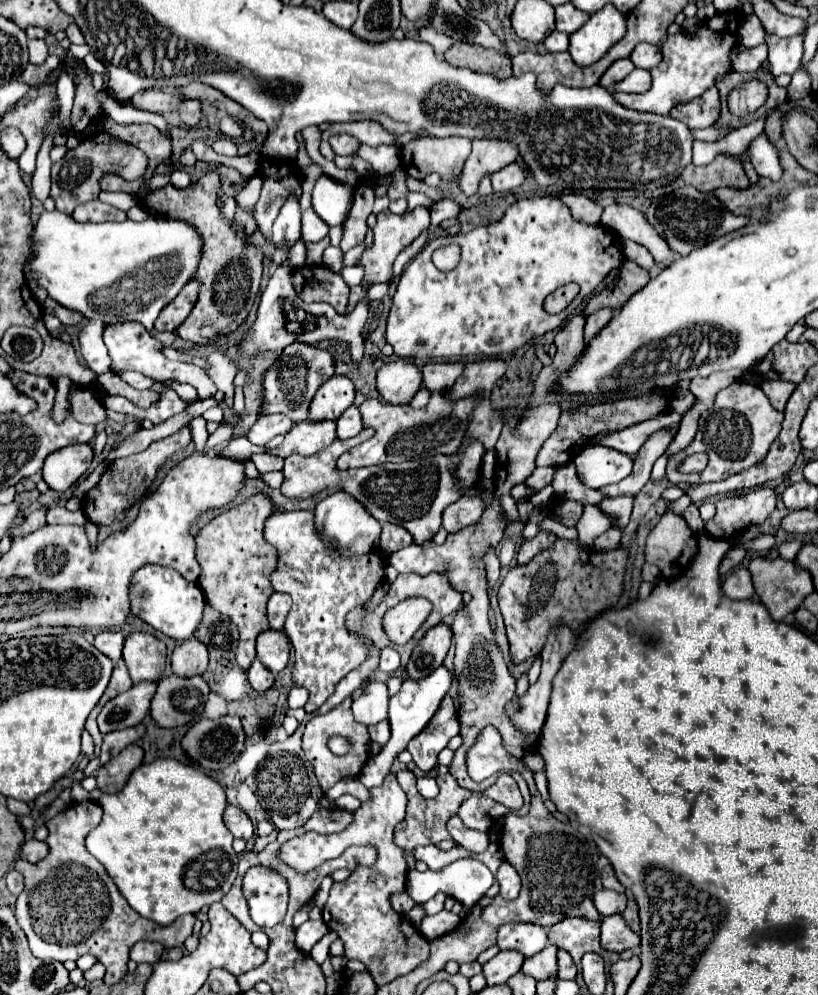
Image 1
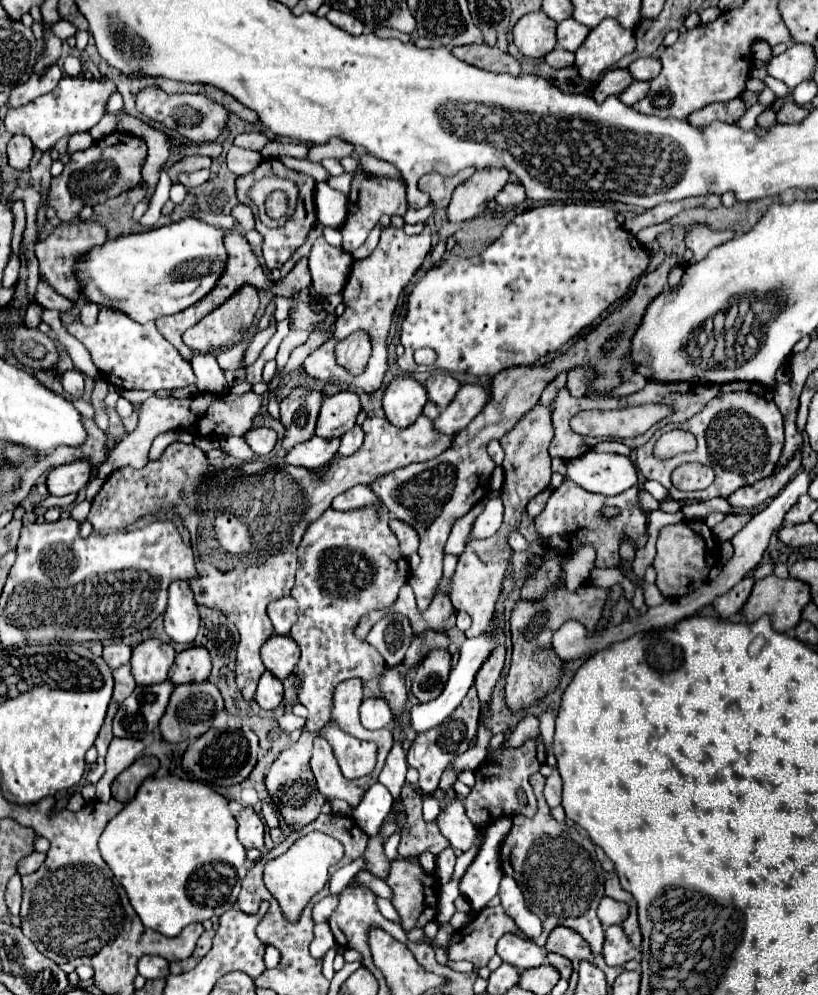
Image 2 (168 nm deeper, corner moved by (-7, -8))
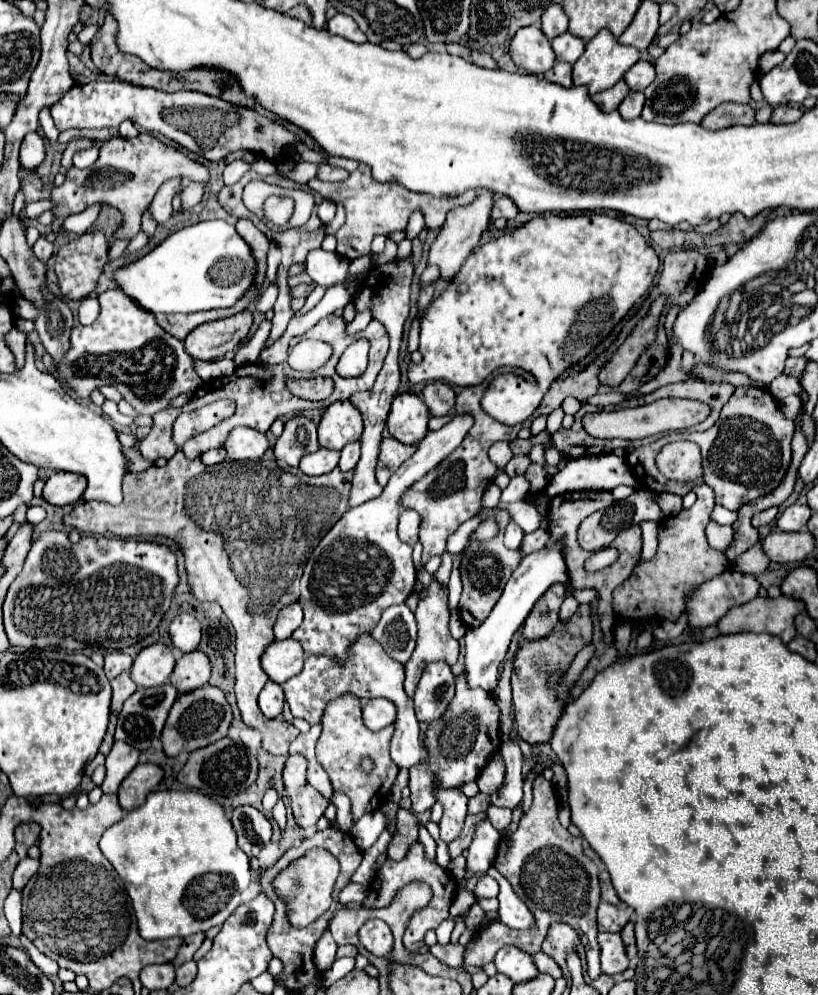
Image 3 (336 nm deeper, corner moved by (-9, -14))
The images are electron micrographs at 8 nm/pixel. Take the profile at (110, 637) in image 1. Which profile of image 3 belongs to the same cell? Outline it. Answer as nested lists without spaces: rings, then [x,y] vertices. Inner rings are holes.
[[[110,652],[104,656],[104,672],[106,672],[108,680],[114,680],[122,672],[130,670],[130,666],[132,666],[132,656],[128,656],[124,652]]]

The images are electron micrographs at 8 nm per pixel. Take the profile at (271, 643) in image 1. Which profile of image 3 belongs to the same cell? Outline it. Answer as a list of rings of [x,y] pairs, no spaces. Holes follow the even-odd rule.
[[[294,638],[274,640],[262,654],[262,668],[270,680],[276,684],[284,684],[292,676],[300,674],[304,662],[304,652],[300,642]]]

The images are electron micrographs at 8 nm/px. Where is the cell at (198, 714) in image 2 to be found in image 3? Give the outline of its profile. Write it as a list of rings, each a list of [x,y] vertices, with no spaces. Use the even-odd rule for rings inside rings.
[[[204,686],[186,694],[180,694],[170,710],[170,716],[166,720],[166,726],[162,730],[162,744],[166,756],[178,756],[182,750],[192,752],[196,748],[208,746],[220,738],[226,736],[226,730],[232,720],[230,704],[224,698],[224,692],[220,688]]]

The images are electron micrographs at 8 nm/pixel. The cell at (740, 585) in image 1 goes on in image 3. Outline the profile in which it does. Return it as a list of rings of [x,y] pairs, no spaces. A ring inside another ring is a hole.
[[[726,570],[724,574],[704,582],[696,594],[688,600],[686,612],[690,626],[706,628],[718,624],[718,620],[732,608],[750,602],[758,594],[758,580],[750,574]]]

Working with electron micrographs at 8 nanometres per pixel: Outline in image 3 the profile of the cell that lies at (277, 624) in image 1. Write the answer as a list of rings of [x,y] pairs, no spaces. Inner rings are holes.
[[[298,602],[286,606],[280,610],[276,622],[274,622],[274,636],[276,640],[286,640],[292,636],[292,632],[302,624],[302,608]]]

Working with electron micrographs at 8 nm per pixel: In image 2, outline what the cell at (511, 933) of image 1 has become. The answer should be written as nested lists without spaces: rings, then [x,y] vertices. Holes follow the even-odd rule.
[[[504,934],[498,940],[496,954],[506,964],[512,964],[520,972],[522,970],[528,970],[528,968],[542,966],[544,964],[544,958],[546,958],[546,950],[542,950],[540,946],[536,946],[532,940],[520,938],[516,934]]]

